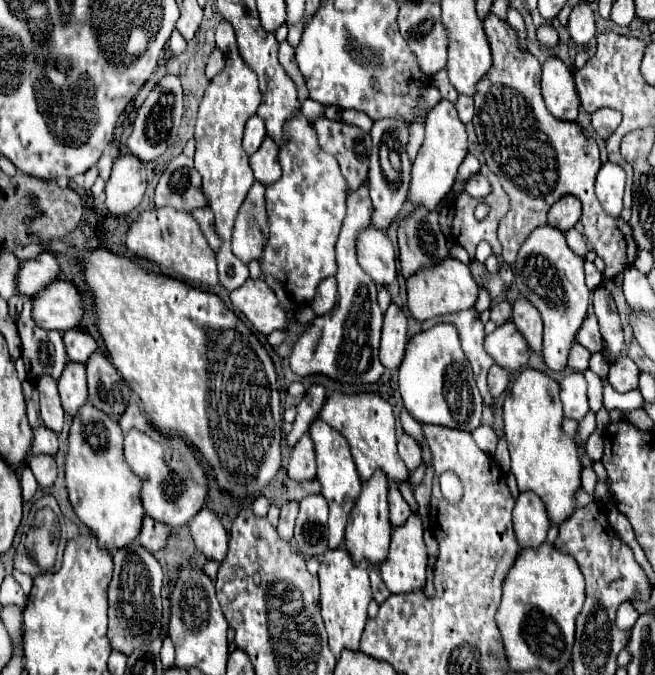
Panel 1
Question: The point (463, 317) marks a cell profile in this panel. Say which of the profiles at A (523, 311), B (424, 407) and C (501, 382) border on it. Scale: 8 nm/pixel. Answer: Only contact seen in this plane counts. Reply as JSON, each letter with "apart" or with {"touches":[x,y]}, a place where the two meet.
{"A":"apart","B":{"touches":[461,345]},"C":{"touches":[486,383]}}

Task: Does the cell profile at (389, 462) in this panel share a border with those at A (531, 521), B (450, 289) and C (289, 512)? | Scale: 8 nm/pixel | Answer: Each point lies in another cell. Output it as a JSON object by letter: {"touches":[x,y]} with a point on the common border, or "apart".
{"A":"apart","B":"apart","C":"apart"}

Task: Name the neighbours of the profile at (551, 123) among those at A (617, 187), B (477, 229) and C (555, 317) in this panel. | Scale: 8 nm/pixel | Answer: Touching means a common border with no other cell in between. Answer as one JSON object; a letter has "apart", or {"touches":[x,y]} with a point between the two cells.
{"A":{"touches":[599,199]},"B":{"touches":[505,207]},"C":{"touches":[524,240]}}

